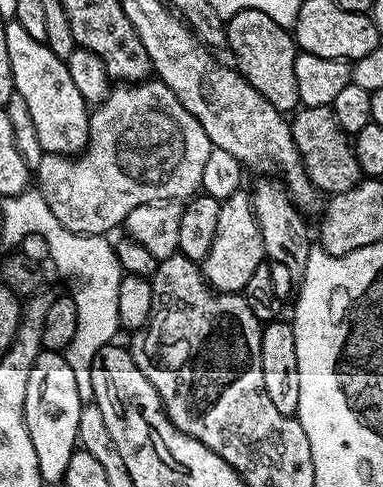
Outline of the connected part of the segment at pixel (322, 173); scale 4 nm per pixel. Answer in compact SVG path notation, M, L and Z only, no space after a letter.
M303 106L296 109L290 124L293 144L297 144L297 152L303 161L303 171L320 194L330 196L349 192L349 188L360 182L361 175L352 139L343 131L341 124L337 124L337 116L330 106Z

